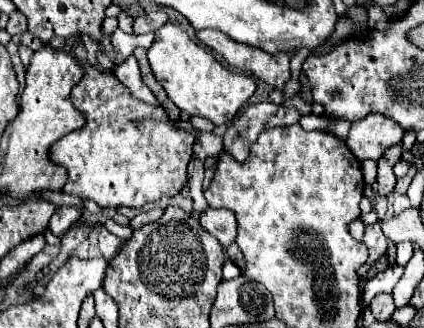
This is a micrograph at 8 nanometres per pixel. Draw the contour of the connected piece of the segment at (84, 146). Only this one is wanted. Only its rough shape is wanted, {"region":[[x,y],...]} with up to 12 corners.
{"region":[[85,62],[87,116],[55,142],[62,192],[101,208],[177,196],[195,136]]}

